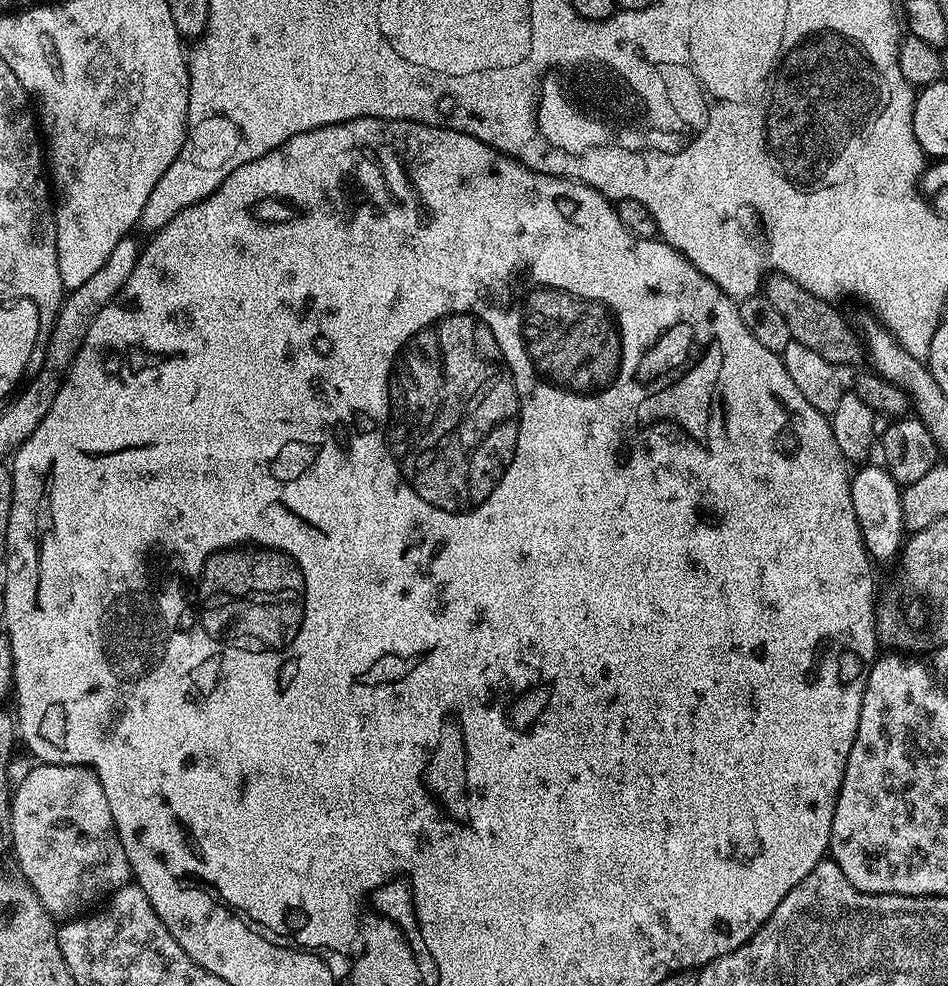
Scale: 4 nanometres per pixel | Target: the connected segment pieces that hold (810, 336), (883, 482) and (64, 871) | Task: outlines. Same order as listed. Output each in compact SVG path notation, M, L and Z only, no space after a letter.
M773 272L763 281L762 294L782 313L787 328L794 340L802 342L802 346L817 352L826 362L837 366L856 364L862 360L862 340L852 333L847 322L840 317L835 303L810 294L810 290L798 286L794 278L786 278L780 272Z
M869 463L855 469L852 476L852 501L854 514L858 518L860 533L864 539L869 557L873 561L892 560L901 555L902 545L906 540L906 529L902 518L901 485L897 484L887 468L879 463Z
M37 763L30 770L30 774L26 774L26 778L22 778L22 782L15 785L10 803L11 851L16 852L16 860L20 863L19 875L28 879L34 894L38 894L42 906L52 917L79 917L85 910L99 905L133 879L126 850L118 838L118 830L110 814L110 802L106 802L106 794L102 794L102 782L98 782L91 768L83 768L77 764Z

